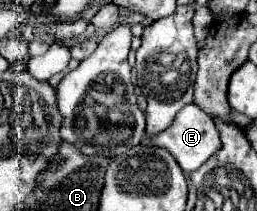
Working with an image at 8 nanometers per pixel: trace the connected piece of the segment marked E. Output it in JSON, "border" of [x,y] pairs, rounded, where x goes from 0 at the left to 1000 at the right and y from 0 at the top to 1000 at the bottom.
{"border":[[[728,493],[681,559],[681,578],[603,635],[588,654],[588,682],[619,692],[619,701],[642,701],[673,730],[673,749],[696,768],[696,787],[720,806],[720,815],[743,815],[743,806],[767,806],[821,730],[837,730],[837,711],[852,711],[860,673],[852,673],[852,626],[837,616],[837,588],[829,569],[805,550],[805,531],[790,531],[774,502],[759,493]]]}

